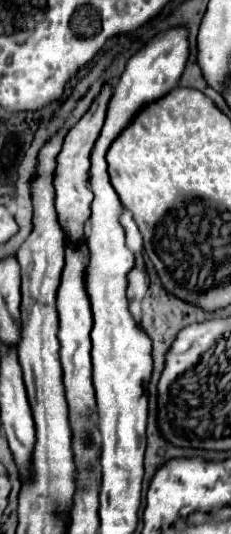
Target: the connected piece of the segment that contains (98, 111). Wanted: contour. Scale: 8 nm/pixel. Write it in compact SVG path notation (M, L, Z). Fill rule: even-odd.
M111 82L103 84L101 94L93 100L87 114L69 130L69 134L65 138L65 144L63 144L63 150L57 156L59 160L57 160L57 170L55 170L55 194L57 194L55 196L55 206L57 206L57 214L59 214L59 222L63 226L63 232L73 242L81 242L85 238L85 232L83 232L85 222L91 216L89 206L91 206L91 200L93 200L93 192L87 186L89 184L89 154L91 154L91 148L93 148L93 144L95 144L95 140L101 132L111 94L113 94Z

